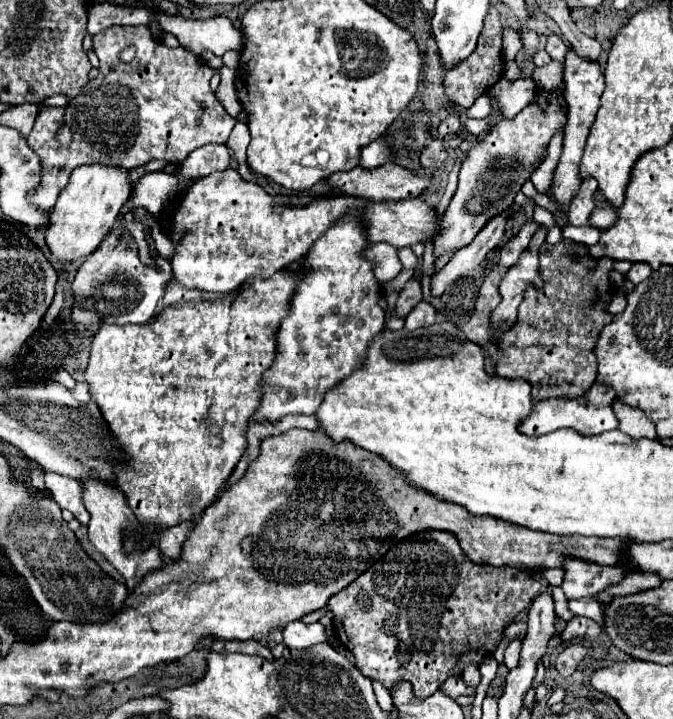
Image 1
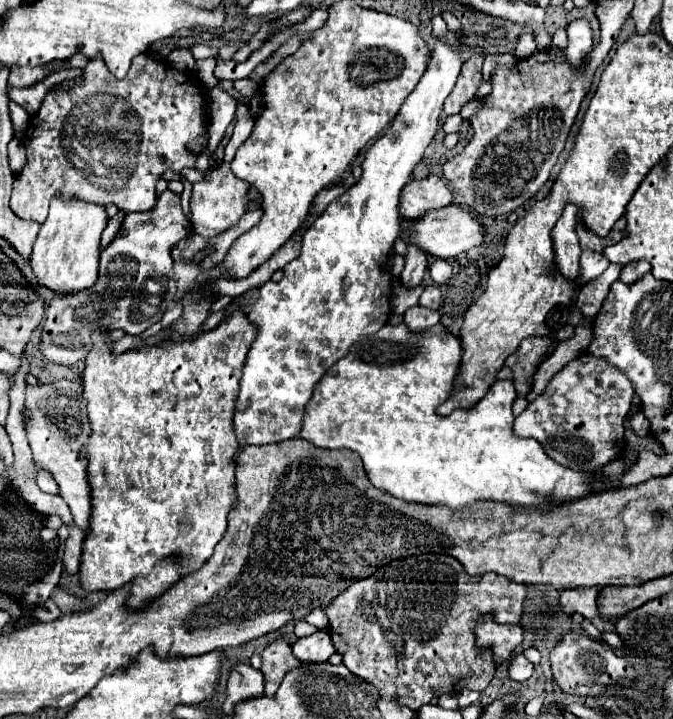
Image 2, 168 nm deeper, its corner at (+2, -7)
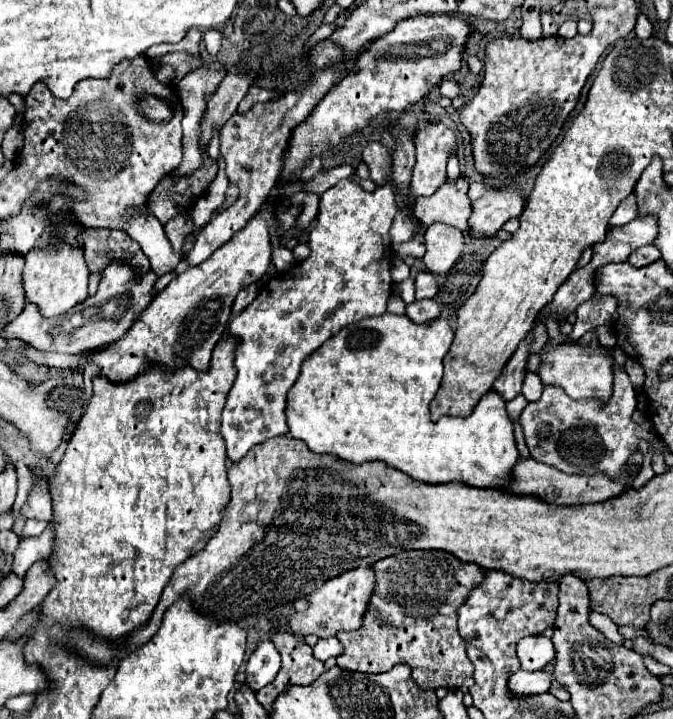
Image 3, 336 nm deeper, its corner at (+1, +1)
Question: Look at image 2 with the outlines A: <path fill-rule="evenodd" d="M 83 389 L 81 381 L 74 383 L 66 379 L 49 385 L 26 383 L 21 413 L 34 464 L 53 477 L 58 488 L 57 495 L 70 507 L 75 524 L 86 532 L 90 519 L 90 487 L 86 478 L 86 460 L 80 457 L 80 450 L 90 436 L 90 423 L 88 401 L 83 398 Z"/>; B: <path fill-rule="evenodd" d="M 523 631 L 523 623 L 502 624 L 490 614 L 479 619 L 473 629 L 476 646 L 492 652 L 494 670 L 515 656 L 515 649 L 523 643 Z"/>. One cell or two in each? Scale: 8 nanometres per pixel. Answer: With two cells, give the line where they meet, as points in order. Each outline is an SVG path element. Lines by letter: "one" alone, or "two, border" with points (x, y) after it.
A: one
B: one

